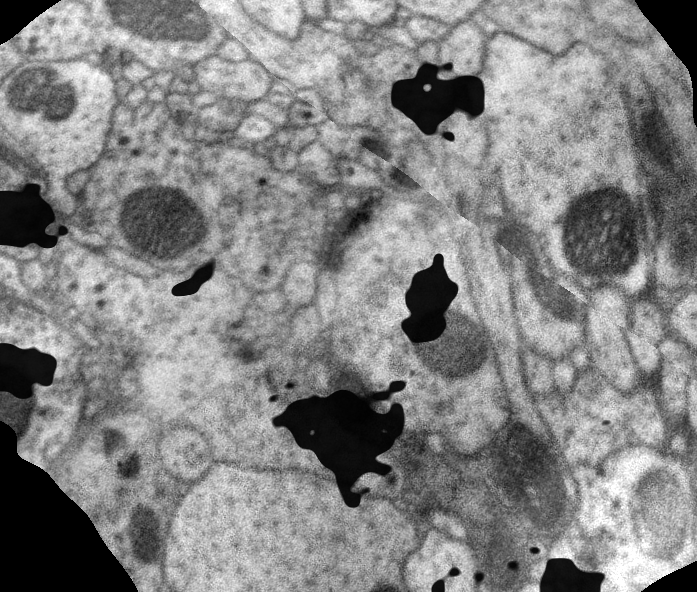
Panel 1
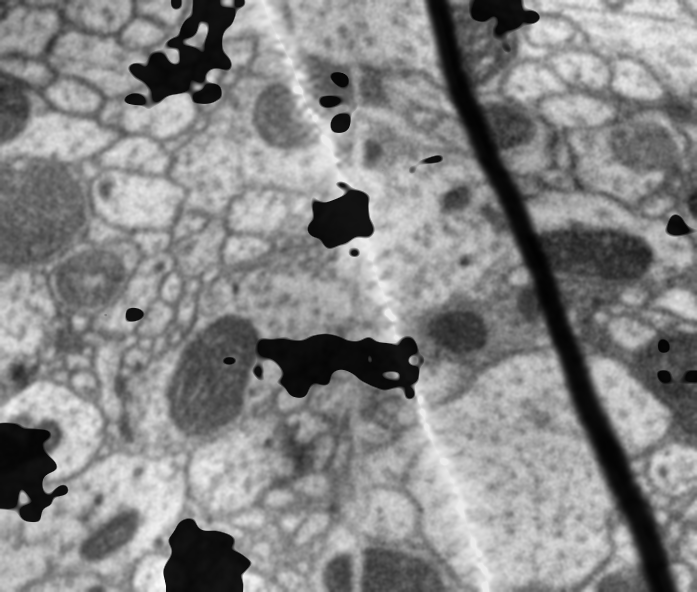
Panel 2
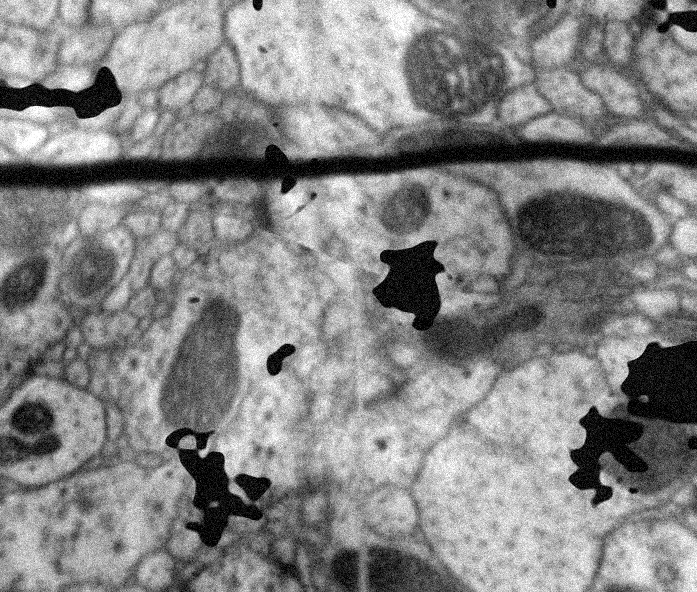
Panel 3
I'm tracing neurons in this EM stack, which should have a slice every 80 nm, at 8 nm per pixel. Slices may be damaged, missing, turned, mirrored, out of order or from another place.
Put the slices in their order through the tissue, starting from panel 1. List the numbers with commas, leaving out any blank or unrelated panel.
1, 3, 2

